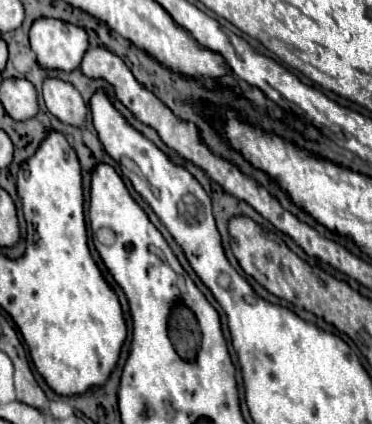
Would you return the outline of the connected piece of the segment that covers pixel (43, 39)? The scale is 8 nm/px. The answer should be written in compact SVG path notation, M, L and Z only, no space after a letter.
M36 20L30 28L30 46L42 68L72 72L86 54L88 36L68 22Z

